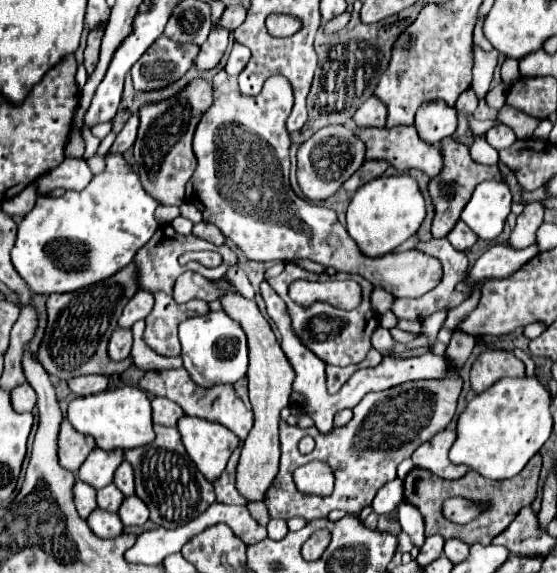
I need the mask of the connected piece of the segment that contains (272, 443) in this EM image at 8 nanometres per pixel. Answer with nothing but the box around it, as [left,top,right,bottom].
[221,293,295,503]

